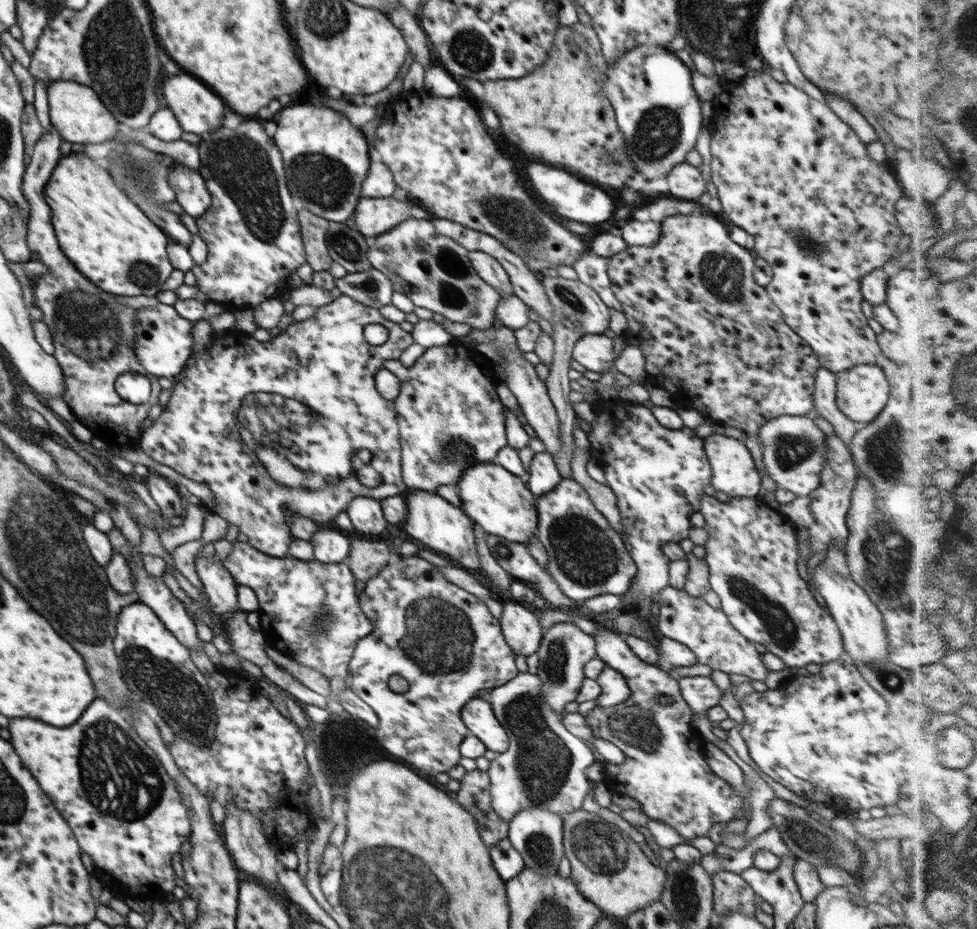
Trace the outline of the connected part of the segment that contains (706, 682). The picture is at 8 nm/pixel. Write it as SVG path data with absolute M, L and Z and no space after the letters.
M692 676L678 678L679 689L688 703L691 713L707 714L710 707L718 705L723 690L708 676Z

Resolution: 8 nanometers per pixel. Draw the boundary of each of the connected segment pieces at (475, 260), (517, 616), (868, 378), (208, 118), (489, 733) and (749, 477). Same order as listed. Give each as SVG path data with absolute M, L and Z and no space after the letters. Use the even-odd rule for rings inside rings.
M480 250L469 251L469 259L475 273L499 292L502 299L515 294L508 273L496 259Z
M503 603L502 610L499 620L508 646L516 655L525 657L537 652L544 632L536 612L531 606L519 603Z
M859 364L837 373L838 408L859 425L872 422L886 406L890 385L876 364Z
M178 74L178 76L164 80L162 82L162 96L164 96L164 106L174 113L174 117L184 132L193 132L204 136L217 131L222 126L221 121L224 117L224 110L226 110L224 102L214 92L210 92L202 82L198 82L196 78L186 76L186 74Z
M476 696L469 700L461 711L461 719L470 734L477 736L488 750L506 752L509 736L500 721L495 717L492 705L486 697Z
M712 433L703 439L707 459L712 467L711 484L717 491L725 492L732 498L755 497L760 492L761 477L754 465L750 450L741 440Z

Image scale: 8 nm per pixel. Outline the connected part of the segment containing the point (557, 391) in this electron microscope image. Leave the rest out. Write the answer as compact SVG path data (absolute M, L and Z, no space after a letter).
M542 277L542 283L546 296L553 304L553 361L549 368L549 376L545 381L547 393L555 406L557 417L559 420L559 431L561 440L561 451L553 456L553 461L559 470L561 478L573 479L573 470L571 460L573 459L574 437L574 422L577 420L577 415L572 408L572 402L569 399L570 378L568 370L570 369L570 360L573 356L572 347L584 335L602 335L606 328L609 328L611 314L606 303L598 296L595 290L592 290L587 284L579 280L564 279L563 277Z

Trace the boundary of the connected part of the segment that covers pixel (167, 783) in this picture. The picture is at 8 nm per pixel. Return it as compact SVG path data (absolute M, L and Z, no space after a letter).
M96 698L80 716L76 726L54 728L40 720L12 718L10 734L16 754L22 764L36 776L42 790L70 825L81 852L86 852L95 866L109 873L112 882L120 884L160 884L166 892L176 886L172 856L180 854L182 843L191 836L191 816L182 803L174 781L162 766L157 754L132 726Z

